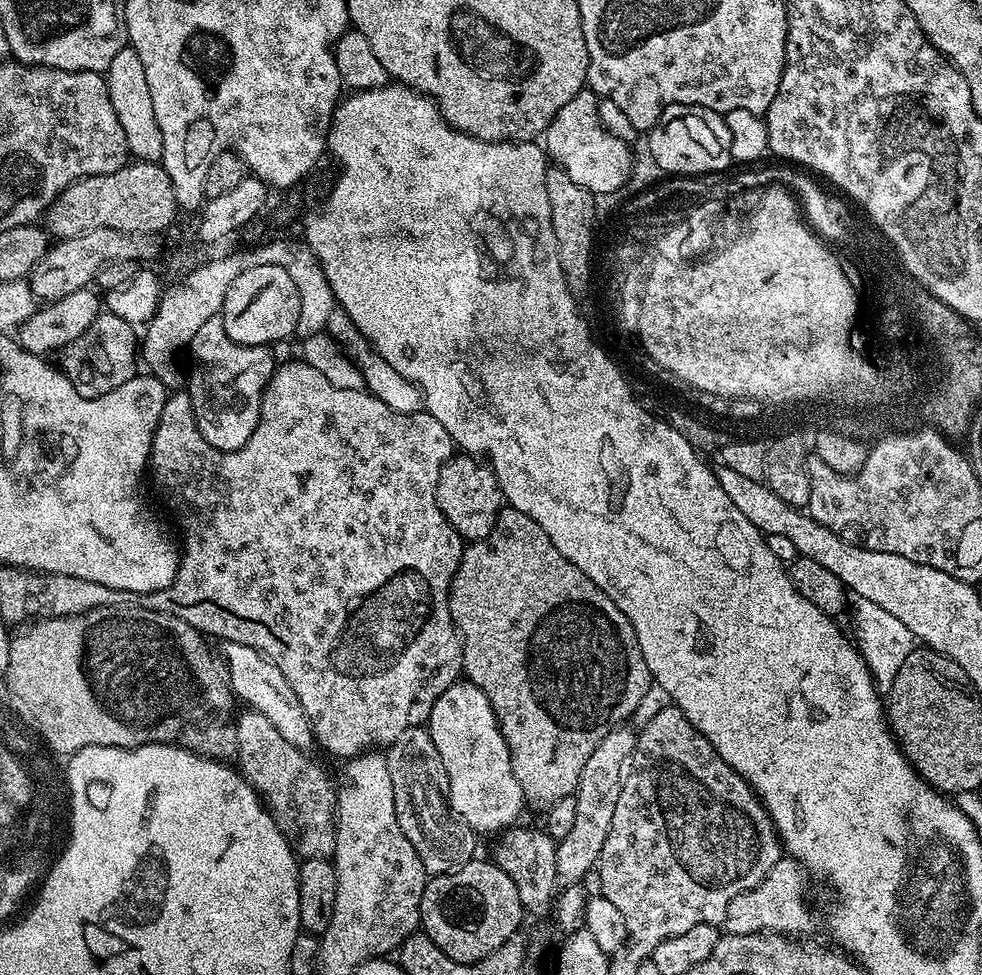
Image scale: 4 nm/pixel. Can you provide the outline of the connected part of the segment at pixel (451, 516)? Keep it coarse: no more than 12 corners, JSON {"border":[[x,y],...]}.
{"border":[[483,459],[440,468],[436,505],[465,541],[486,538],[505,504]]}

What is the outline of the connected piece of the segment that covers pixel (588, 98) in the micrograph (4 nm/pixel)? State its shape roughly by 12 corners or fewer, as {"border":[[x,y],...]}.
{"border":[[595,92],[574,94],[542,134],[551,163],[603,198],[632,172]]}

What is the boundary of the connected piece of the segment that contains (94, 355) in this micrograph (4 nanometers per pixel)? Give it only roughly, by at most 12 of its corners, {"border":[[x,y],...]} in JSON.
{"border":[[107,310],[59,353],[96,398],[137,375],[138,332]]}

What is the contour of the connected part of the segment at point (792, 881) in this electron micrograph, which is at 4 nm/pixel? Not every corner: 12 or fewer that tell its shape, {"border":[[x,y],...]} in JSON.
{"border":[[781,858],[730,902],[730,936],[812,928],[806,870]]}

